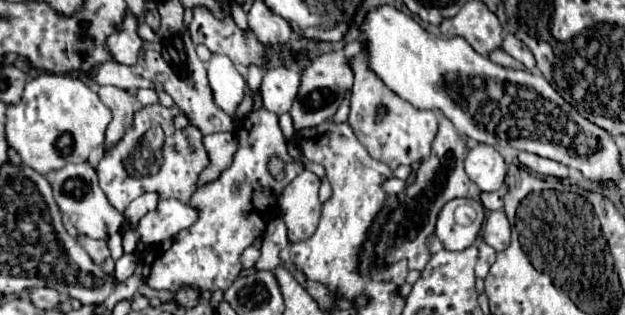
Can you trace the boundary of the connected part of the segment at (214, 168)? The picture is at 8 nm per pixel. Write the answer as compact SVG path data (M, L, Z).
M219 132L203 136L203 146L209 156L207 168L199 174L197 186L209 184L221 176L223 170L227 170L233 162L233 156L237 152L237 136L233 132Z

